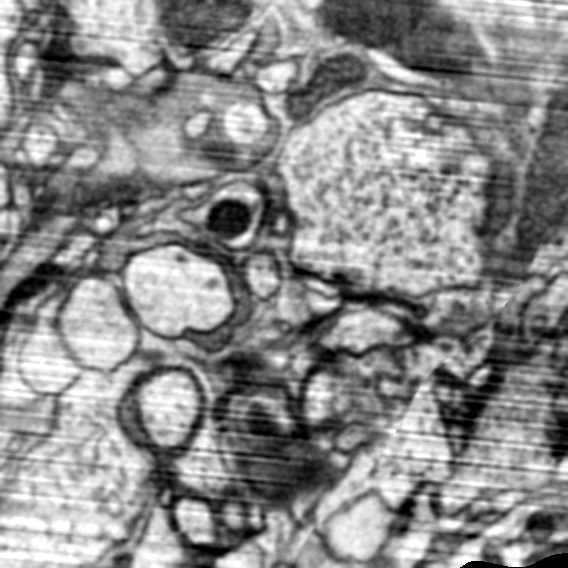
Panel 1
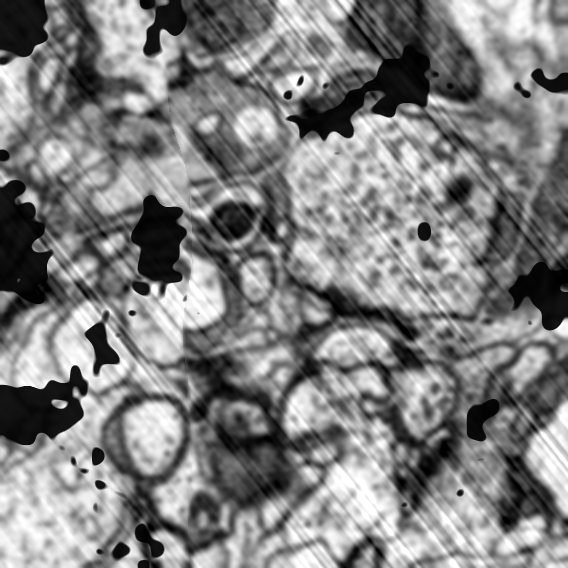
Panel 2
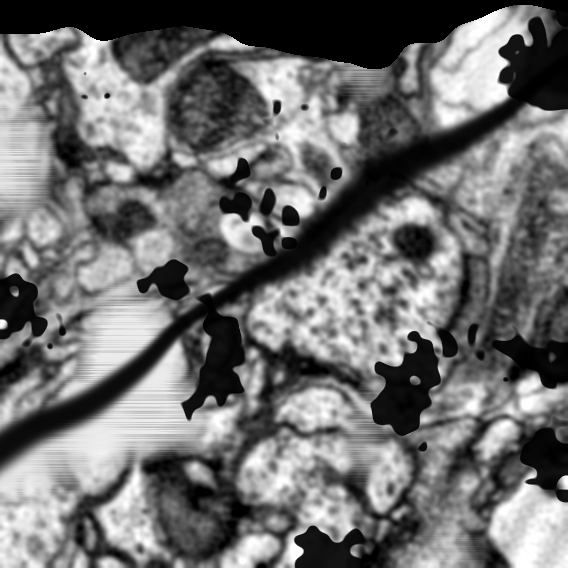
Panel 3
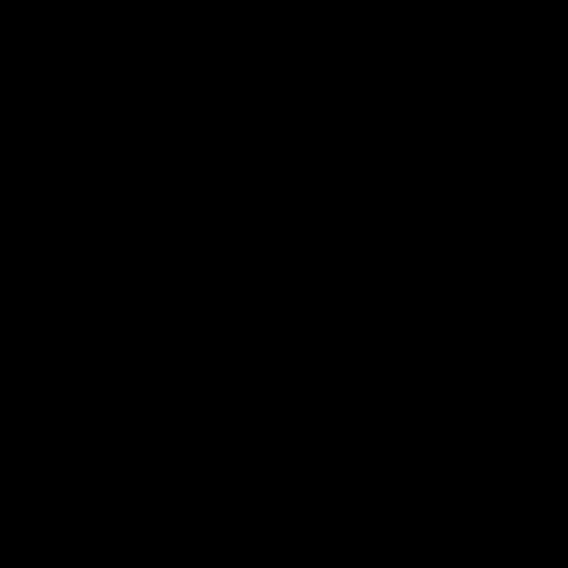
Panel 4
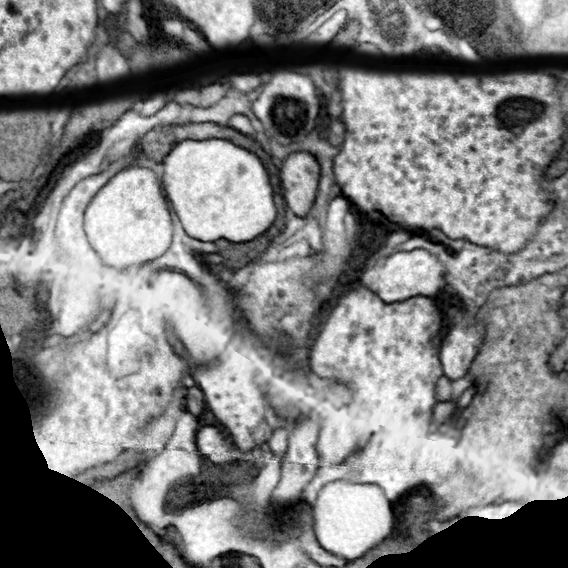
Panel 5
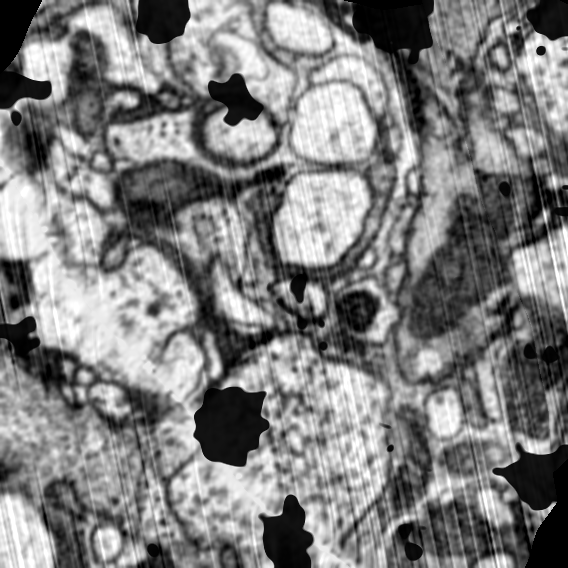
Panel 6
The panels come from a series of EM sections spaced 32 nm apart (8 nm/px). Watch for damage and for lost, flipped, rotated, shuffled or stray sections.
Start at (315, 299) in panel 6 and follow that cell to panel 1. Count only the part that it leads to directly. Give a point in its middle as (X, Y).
(262, 275)

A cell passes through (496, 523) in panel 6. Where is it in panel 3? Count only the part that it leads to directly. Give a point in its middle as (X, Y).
(344, 129)

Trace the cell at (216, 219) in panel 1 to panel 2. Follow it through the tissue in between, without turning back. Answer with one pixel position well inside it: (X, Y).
(236, 216)

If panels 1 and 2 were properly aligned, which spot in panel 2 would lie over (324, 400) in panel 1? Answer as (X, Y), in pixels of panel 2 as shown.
(306, 412)

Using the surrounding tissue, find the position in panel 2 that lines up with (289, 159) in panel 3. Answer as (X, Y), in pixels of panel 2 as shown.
(295, 47)

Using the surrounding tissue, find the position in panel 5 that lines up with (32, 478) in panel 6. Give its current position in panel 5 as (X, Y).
(559, 396)

